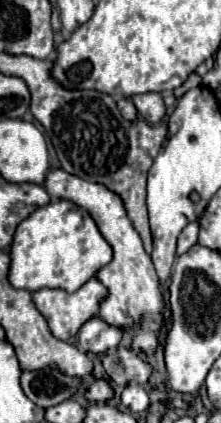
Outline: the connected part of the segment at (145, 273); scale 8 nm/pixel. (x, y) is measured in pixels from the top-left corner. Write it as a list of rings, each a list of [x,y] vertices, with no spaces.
[[[50,168],[50,172],[46,174],[46,180],[44,180],[44,188],[46,188],[46,192],[50,192],[52,198],[70,200],[70,202],[78,204],[80,208],[84,208],[86,212],[90,212],[100,234],[104,236],[104,240],[114,250],[112,260],[106,266],[102,266],[94,276],[108,290],[108,294],[102,298],[98,314],[108,324],[114,324],[118,328],[124,328],[124,330],[136,328],[136,336],[132,338],[132,350],[152,354],[154,348],[156,348],[156,342],[158,342],[156,330],[160,328],[162,292],[160,292],[160,284],[158,284],[154,264],[152,264],[150,256],[146,254],[142,240],[140,240],[138,232],[134,230],[128,214],[126,214],[122,198],[116,192],[108,190],[104,184],[82,180],[78,176],[64,172],[62,168]]]

